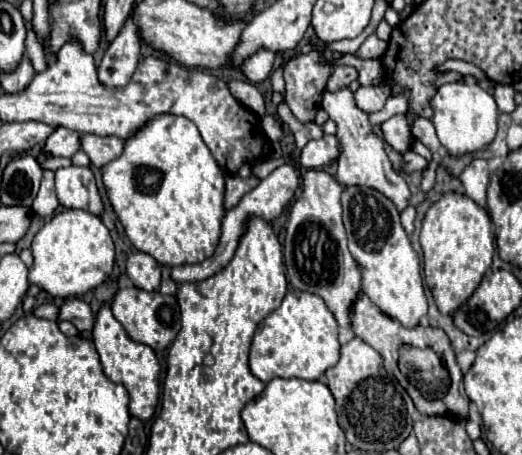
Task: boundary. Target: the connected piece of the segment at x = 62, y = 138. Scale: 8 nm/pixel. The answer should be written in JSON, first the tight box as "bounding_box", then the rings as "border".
{"bounding_box":[44,128,80,158],"border":[[[56,128],[50,138],[44,142],[44,152],[50,156],[70,158],[80,150],[80,134],[68,128]]]}

